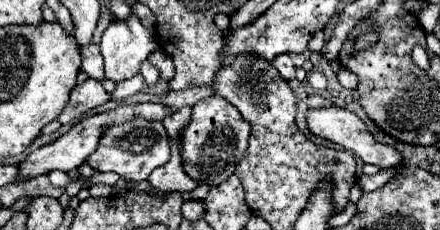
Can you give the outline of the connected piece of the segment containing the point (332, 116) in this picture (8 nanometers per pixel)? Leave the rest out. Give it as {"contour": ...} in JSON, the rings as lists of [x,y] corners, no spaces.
{"contour":[[[329,106],[329,108],[317,108],[317,110],[309,110],[307,112],[307,128],[311,134],[323,138],[323,140],[329,140],[329,142],[335,142],[343,148],[347,148],[349,152],[357,154],[365,164],[373,164],[377,168],[393,168],[401,162],[401,154],[387,146],[387,144],[379,144],[373,140],[373,136],[365,130],[365,124],[361,122],[361,118],[345,108],[339,108],[339,106]]]}

